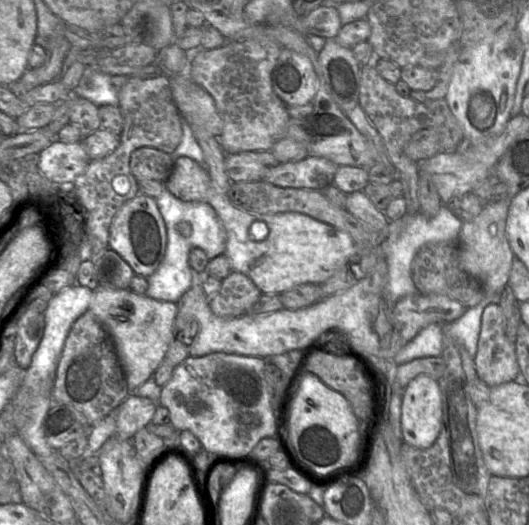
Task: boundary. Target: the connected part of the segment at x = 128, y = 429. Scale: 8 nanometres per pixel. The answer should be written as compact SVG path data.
M130 394L118 407L114 434L123 439L132 439L151 419L160 404L149 398Z

